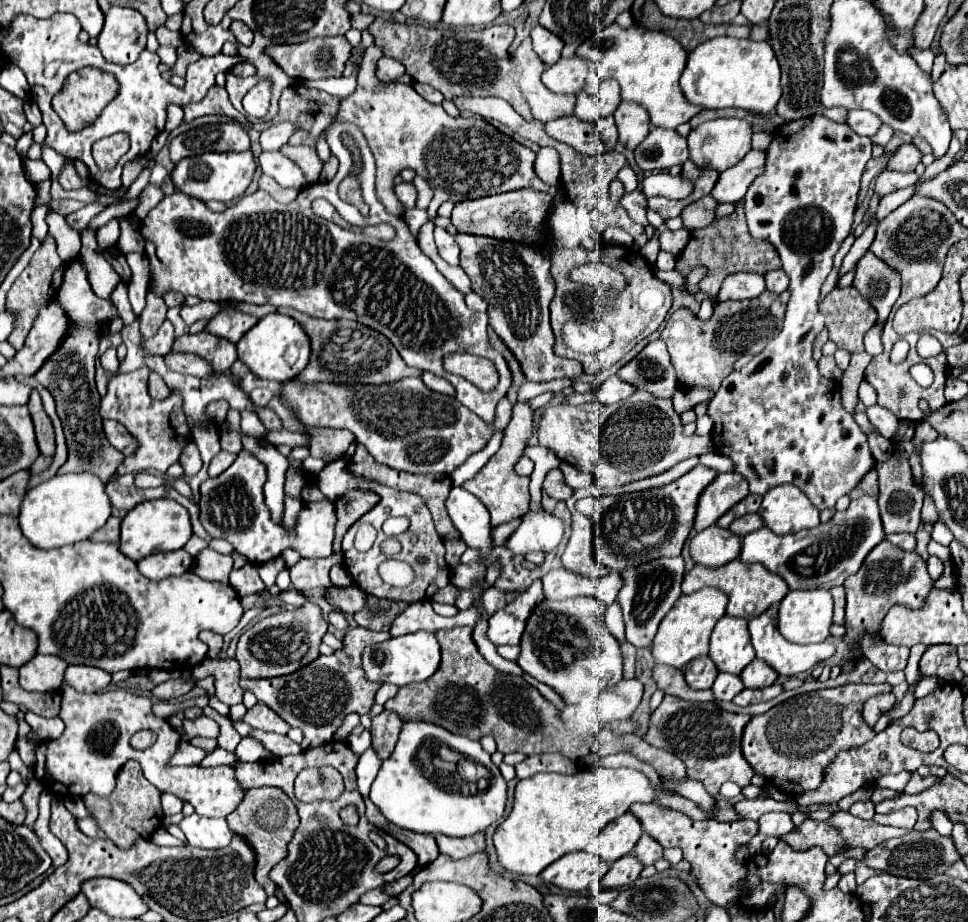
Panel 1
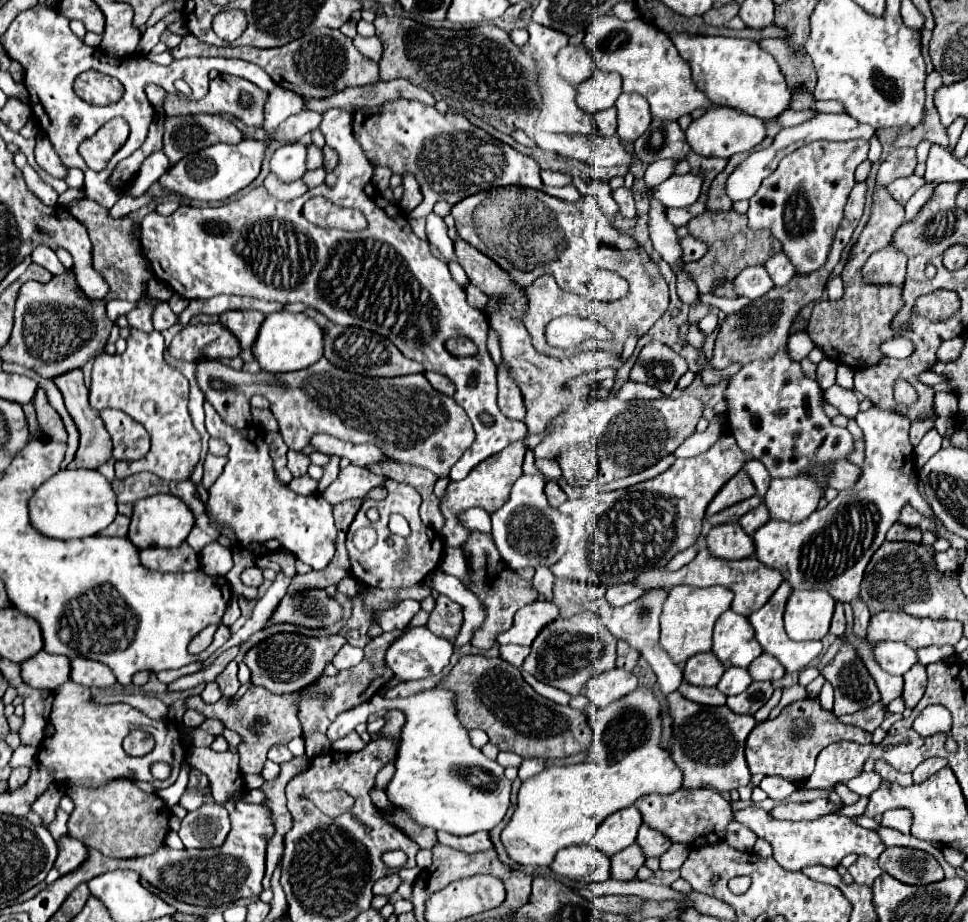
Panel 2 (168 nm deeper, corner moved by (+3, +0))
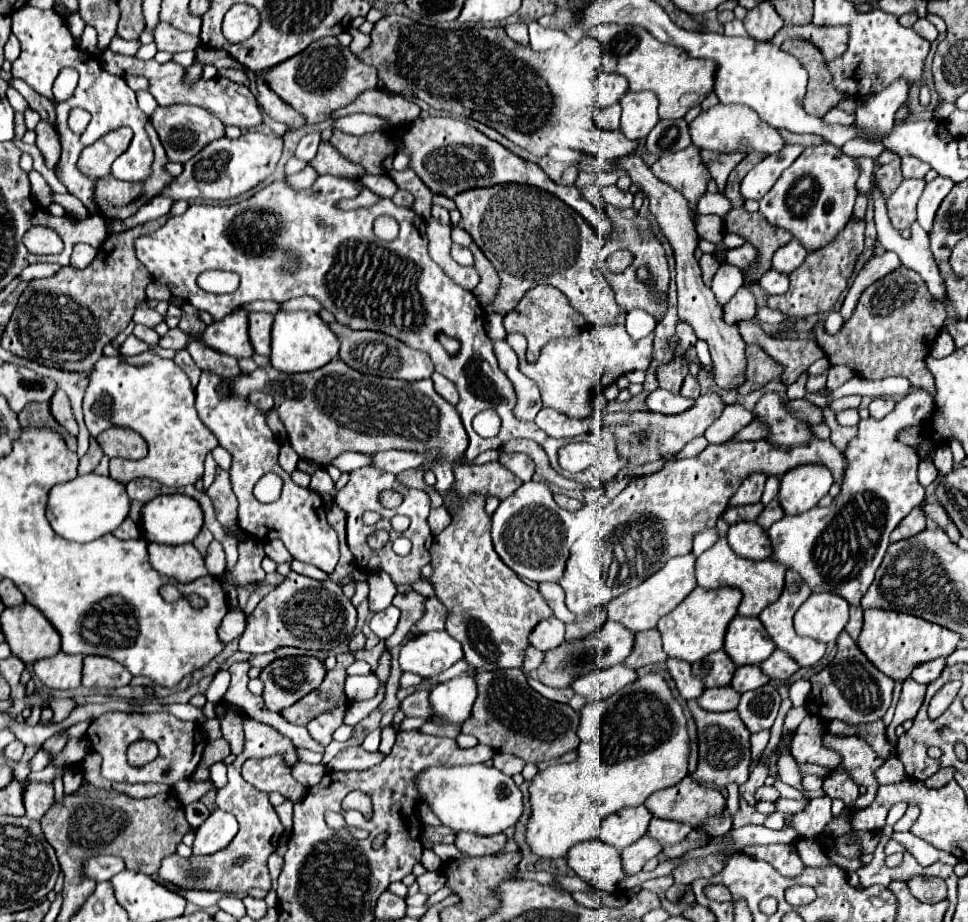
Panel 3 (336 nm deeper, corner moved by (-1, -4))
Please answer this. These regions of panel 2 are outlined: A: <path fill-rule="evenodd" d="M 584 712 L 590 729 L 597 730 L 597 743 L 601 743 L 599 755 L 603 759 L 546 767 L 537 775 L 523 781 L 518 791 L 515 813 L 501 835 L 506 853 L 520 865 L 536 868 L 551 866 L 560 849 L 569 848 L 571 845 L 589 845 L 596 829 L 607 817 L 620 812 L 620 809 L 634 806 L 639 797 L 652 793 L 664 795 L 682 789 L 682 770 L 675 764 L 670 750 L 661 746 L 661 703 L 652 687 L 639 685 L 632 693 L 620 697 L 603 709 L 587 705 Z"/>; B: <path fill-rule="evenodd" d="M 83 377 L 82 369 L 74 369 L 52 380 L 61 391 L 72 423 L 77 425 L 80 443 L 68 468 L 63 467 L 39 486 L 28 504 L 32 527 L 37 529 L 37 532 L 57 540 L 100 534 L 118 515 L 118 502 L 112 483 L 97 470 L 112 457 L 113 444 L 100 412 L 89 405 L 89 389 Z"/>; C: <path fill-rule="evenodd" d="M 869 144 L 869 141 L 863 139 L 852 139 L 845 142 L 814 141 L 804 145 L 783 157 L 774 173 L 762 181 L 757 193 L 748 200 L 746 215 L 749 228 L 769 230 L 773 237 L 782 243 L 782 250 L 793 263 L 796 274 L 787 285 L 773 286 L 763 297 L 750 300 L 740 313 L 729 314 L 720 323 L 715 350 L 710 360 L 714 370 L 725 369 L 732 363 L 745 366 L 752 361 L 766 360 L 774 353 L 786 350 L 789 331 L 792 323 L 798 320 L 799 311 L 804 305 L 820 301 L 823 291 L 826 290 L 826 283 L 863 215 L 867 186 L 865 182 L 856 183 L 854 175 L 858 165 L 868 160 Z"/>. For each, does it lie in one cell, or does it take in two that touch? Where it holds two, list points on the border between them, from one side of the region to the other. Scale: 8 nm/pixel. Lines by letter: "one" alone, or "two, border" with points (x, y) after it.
A: one
B: two, border (68, 468), (83, 467), (96, 470)
C: two, border (855, 181), (843, 207), (841, 220), (834, 232), (824, 265), (808, 273), (796, 272)

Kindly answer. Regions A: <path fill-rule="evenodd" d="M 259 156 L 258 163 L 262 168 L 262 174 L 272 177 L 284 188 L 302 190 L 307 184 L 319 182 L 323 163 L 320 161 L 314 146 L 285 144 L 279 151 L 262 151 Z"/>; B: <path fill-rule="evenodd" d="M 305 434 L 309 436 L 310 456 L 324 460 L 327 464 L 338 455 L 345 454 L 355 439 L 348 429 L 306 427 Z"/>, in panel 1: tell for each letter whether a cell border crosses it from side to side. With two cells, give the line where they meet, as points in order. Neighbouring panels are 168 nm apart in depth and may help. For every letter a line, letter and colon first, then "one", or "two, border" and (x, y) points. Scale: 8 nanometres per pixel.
A: two, border (279, 151), (299, 167), (307, 183)
B: one

